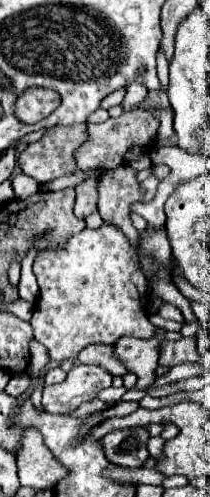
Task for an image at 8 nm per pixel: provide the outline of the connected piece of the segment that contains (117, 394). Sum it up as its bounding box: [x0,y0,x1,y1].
[99,387,127,403]

